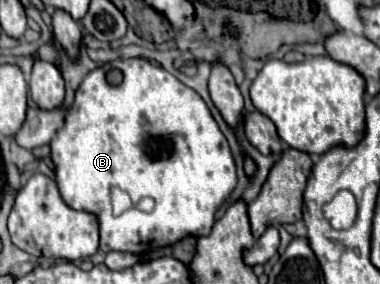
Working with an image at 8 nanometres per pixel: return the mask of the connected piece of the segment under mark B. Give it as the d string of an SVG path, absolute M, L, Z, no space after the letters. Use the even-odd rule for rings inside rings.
M117 59L91 71L79 85L71 107L65 113L61 131L51 139L51 159L55 163L55 181L59 185L61 171L61 197L73 209L83 209L99 217L101 249L145 253L165 245L177 243L181 237L203 237L211 233L217 207L227 199L237 183L235 163L227 139L219 131L205 101L181 81L177 81L163 67L155 67L145 59ZM117 67L123 73L119 85L107 81L107 71ZM111 187L121 187L137 197L151 197L155 207L151 213L137 211L135 207L123 215L113 215Z

